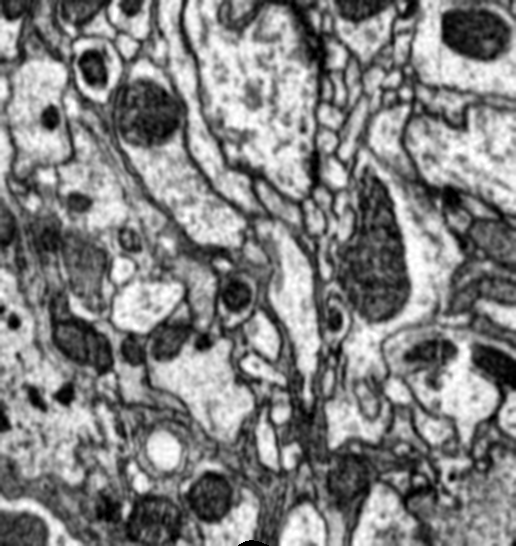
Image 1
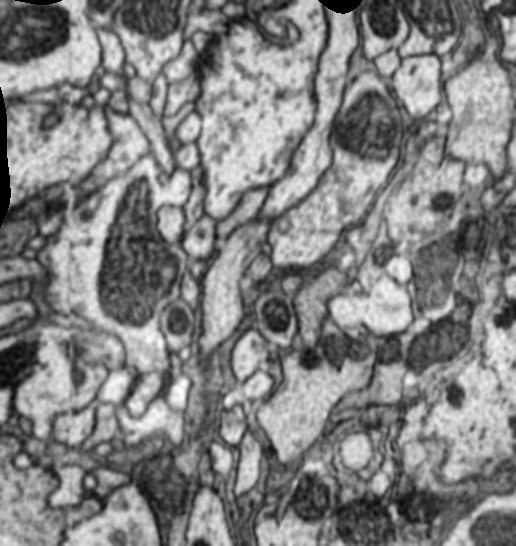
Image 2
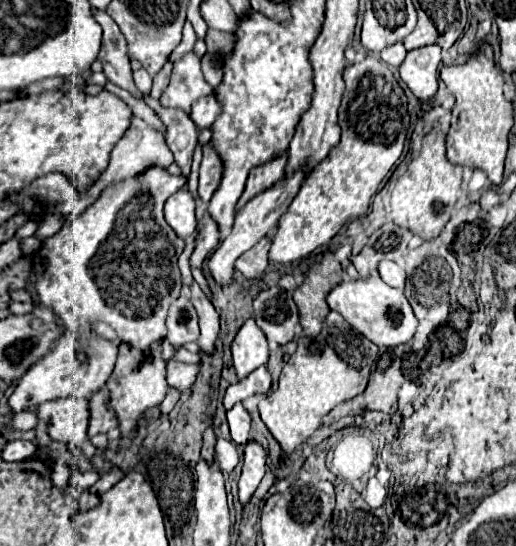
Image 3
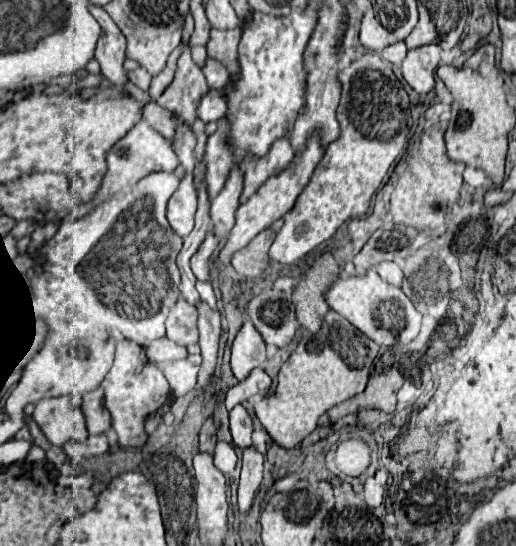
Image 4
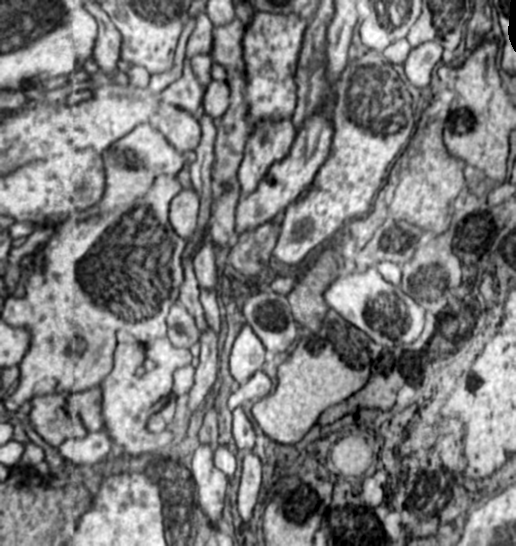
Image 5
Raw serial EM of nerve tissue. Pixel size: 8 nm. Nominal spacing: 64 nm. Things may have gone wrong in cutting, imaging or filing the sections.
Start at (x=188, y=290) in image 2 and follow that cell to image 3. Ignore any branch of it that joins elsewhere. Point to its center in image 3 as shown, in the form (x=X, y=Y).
(x=209, y=319)

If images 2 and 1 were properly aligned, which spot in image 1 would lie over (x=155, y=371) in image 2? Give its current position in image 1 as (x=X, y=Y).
(x=355, y=371)

